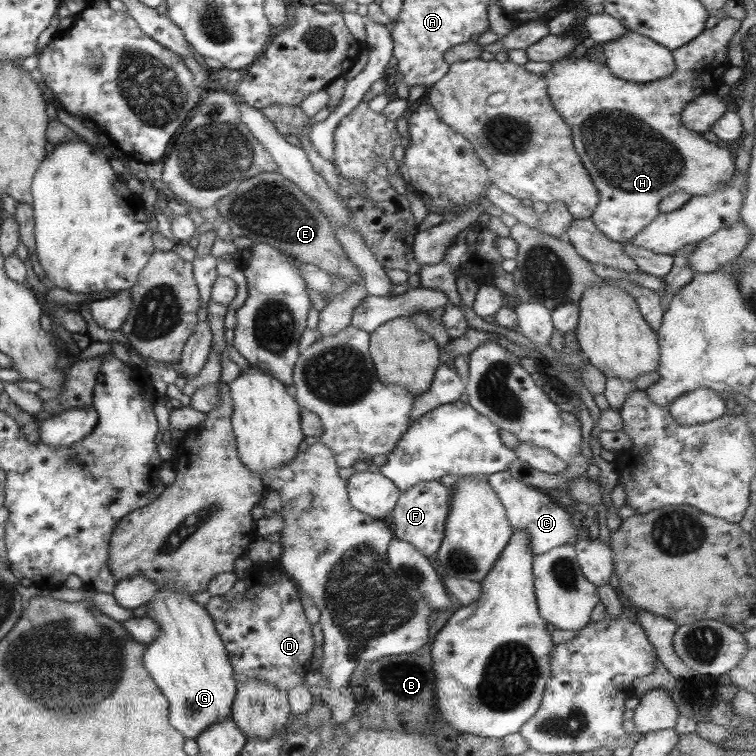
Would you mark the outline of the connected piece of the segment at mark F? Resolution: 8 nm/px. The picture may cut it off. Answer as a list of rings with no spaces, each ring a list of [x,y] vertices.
[[[439,481],[417,482],[414,486],[400,492],[395,506],[387,517],[392,524],[394,538],[408,542],[421,555],[432,559],[443,538],[443,526],[449,512],[449,494],[452,488]]]

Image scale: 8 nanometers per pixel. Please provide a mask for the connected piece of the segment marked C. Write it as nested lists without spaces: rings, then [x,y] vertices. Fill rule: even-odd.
[[[506,470],[487,475],[485,480],[505,508],[505,516],[512,530],[521,530],[527,534],[531,554],[543,554],[556,546],[567,544],[571,537],[576,536],[577,529],[571,523],[571,515],[565,512],[562,504],[552,502],[544,491],[533,489],[511,478],[511,474]]]

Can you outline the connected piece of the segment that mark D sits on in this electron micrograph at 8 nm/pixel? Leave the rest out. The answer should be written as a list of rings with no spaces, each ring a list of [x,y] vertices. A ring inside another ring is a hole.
[[[277,560],[252,565],[247,573],[251,586],[246,590],[229,588],[219,597],[211,597],[204,605],[215,631],[223,641],[233,674],[245,679],[259,679],[275,685],[281,692],[305,683],[314,648],[311,625],[305,618],[295,584],[287,578]]]

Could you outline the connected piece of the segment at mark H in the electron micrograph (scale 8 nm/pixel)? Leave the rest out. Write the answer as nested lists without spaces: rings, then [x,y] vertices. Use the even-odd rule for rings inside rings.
[[[726,17],[709,30],[701,30],[691,42],[673,51],[673,73],[657,81],[627,82],[613,76],[605,64],[590,61],[585,55],[573,58],[571,54],[551,62],[549,70],[542,75],[549,101],[565,124],[569,125],[575,153],[597,189],[597,206],[589,220],[606,238],[627,243],[658,216],[659,201],[663,197],[677,190],[691,196],[705,196],[729,182],[733,176],[734,151],[721,148],[703,139],[700,133],[685,128],[681,125],[679,114],[685,102],[697,98],[699,94],[712,94],[722,84],[721,75],[732,63],[731,40],[739,25],[739,20]]]

